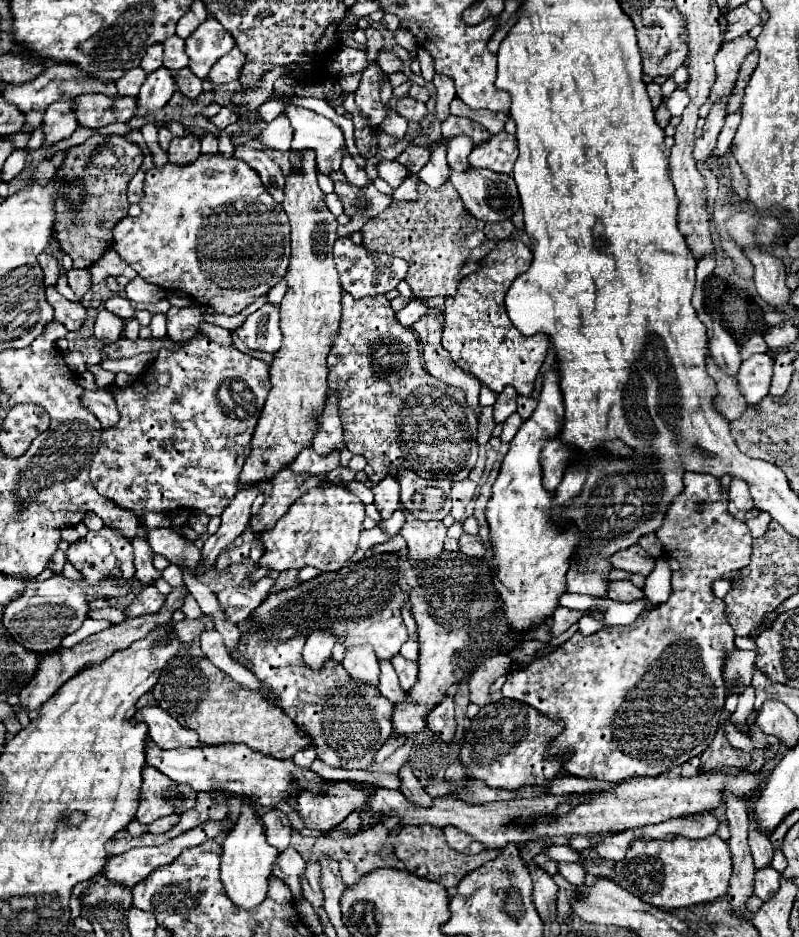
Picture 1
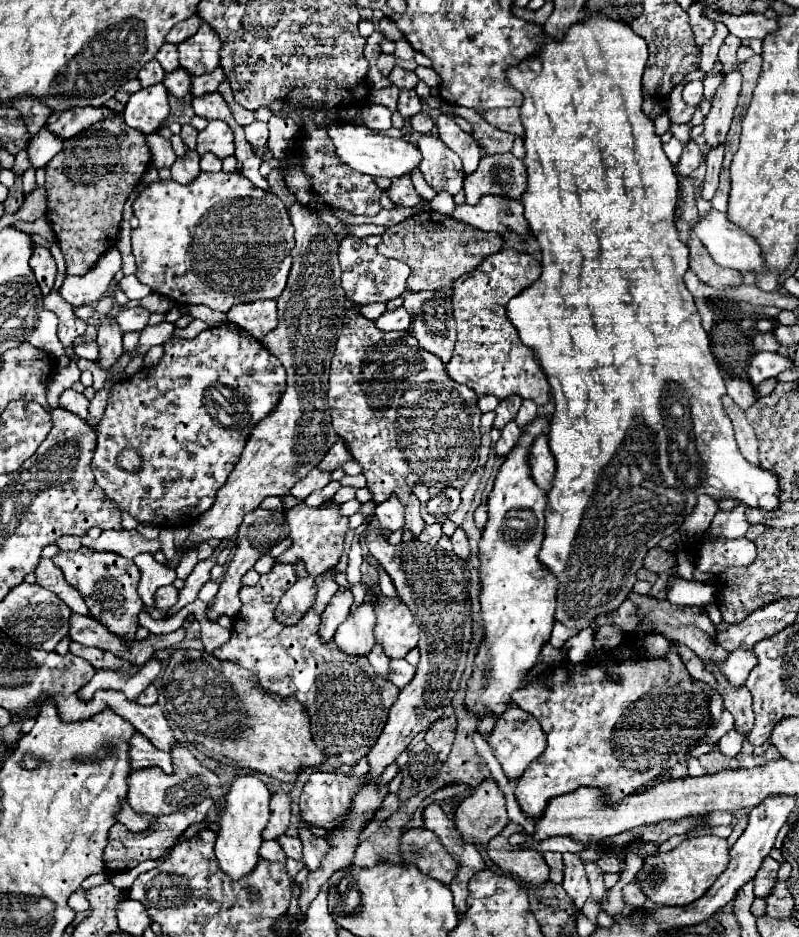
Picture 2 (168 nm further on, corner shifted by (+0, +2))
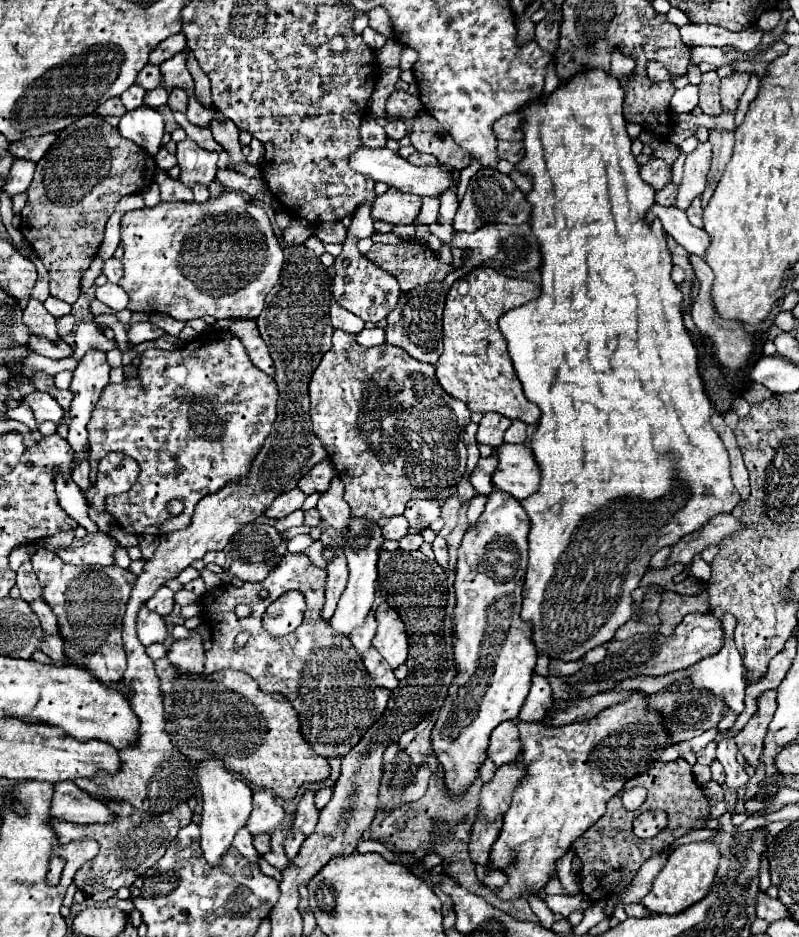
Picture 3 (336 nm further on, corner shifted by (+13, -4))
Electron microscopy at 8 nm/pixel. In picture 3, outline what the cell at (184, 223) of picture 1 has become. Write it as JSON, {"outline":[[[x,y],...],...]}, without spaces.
{"outline":[[[222,191],[218,197],[212,197],[204,203],[158,203],[156,207],[142,207],[136,211],[128,211],[122,217],[122,247],[124,247],[124,275],[120,279],[120,287],[128,293],[130,303],[128,309],[132,311],[144,311],[144,313],[166,313],[174,319],[198,319],[198,317],[214,317],[214,319],[224,319],[224,317],[258,317],[262,307],[264,307],[264,297],[266,293],[276,285],[284,255],[282,255],[282,241],[276,237],[272,223],[266,215],[266,211],[252,201],[246,201],[238,191]]]}

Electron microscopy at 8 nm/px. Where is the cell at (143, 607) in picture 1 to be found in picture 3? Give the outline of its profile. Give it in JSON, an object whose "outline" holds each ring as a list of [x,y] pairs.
{"outline":[[[160,587],[160,591],[156,591],[156,595],[152,595],[152,599],[148,599],[146,607],[156,611],[162,617],[170,615],[174,609],[174,591],[170,591],[168,587]]]}

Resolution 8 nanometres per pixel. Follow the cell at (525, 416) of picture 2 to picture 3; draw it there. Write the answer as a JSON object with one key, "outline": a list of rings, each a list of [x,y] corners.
{"outline":[[[512,421],[510,429],[504,433],[504,443],[524,443],[526,441],[526,423]]]}

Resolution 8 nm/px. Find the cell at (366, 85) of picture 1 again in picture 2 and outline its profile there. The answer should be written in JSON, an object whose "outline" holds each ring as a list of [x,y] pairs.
{"outline":[[[381,53],[379,59],[377,59],[377,67],[379,67],[379,71],[381,71],[383,75],[389,75],[395,65],[397,65],[397,63],[395,63],[395,55],[385,55],[385,53]]]}

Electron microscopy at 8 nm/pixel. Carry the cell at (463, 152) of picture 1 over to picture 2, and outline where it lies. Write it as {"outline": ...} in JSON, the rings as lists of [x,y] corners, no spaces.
{"outline":[[[437,135],[421,137],[417,143],[419,151],[423,153],[423,161],[419,165],[425,181],[437,191],[447,191],[457,195],[463,187],[461,177],[461,159],[453,153]]]}

